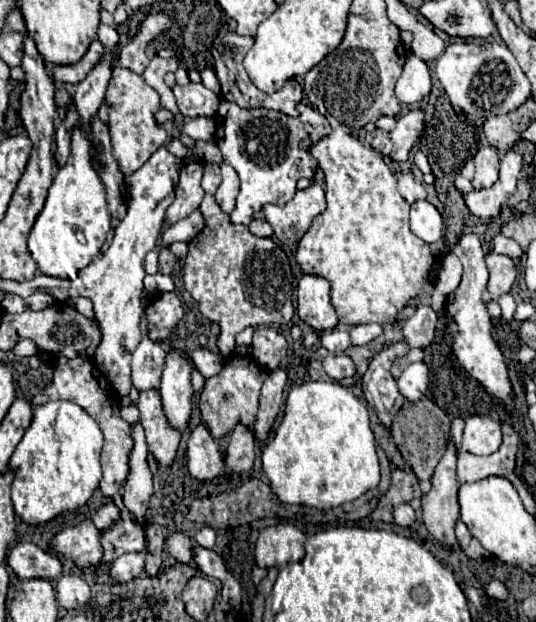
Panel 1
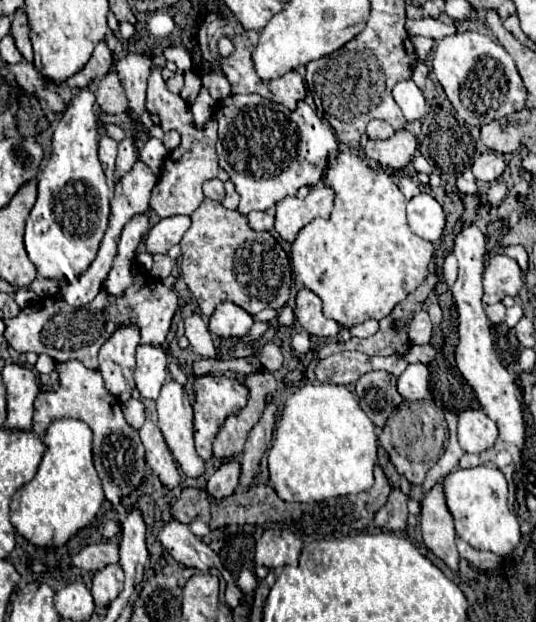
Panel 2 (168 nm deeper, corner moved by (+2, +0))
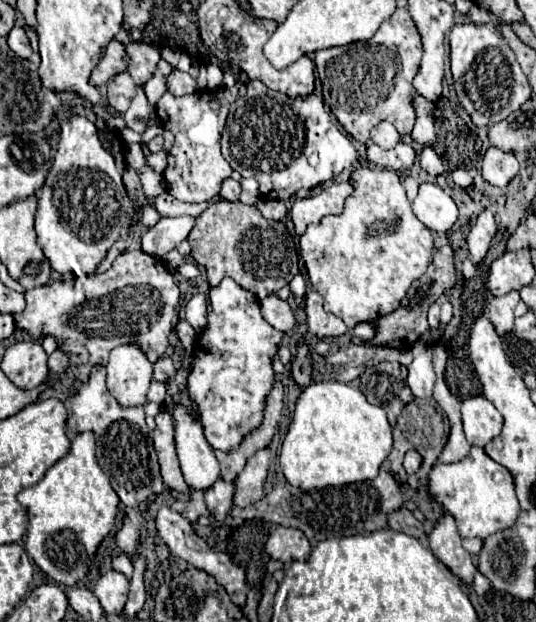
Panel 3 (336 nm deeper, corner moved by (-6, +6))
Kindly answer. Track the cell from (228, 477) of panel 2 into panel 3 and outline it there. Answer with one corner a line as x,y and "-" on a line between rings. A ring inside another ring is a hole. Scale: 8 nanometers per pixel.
217,480
207,492
205,492
205,502
207,508
211,510
213,526
221,526
227,518
227,512
233,506
233,496
235,496
235,484
227,480

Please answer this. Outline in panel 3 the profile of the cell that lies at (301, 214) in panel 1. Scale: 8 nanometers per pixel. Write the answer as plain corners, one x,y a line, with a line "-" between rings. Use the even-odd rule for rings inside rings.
339,182
303,200
295,198
293,208
291,208
291,220
295,224
295,232
301,236
309,224
319,222
323,216
341,214
343,202
351,192
353,192
353,186
349,182

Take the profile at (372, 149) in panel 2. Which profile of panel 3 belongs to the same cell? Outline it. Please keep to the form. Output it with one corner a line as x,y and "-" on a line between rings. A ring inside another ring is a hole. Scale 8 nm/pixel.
399,142
391,150
381,150
377,144
367,144
367,160
397,172
409,170
415,162
415,148
409,142

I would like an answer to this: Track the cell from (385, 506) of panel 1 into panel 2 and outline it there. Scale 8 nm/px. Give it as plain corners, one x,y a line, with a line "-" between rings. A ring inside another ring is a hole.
393,490
387,504
375,514
375,526
391,530
391,532
403,532
407,526
407,496
401,490

